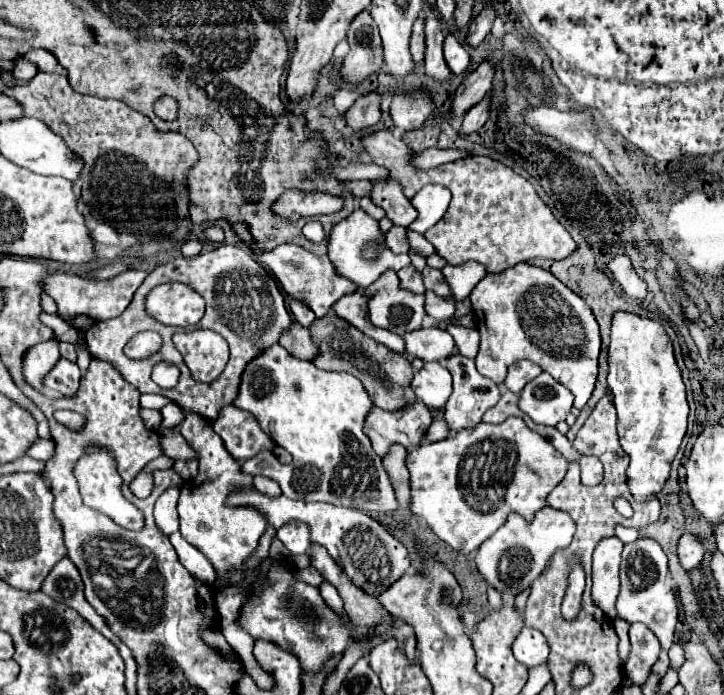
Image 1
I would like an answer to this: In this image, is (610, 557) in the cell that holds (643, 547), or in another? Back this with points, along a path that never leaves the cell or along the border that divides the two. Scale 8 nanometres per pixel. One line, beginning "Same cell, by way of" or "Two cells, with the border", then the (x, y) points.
Two cells, with the border (618, 616), (616, 610), (616, 602), (617, 597), (620, 593), (620, 564), (622, 561), (622, 550), (624, 544)

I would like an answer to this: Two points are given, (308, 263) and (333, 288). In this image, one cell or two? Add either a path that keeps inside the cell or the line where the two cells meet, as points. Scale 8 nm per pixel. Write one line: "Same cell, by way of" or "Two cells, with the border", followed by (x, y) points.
Same cell, by way of (320, 277)

